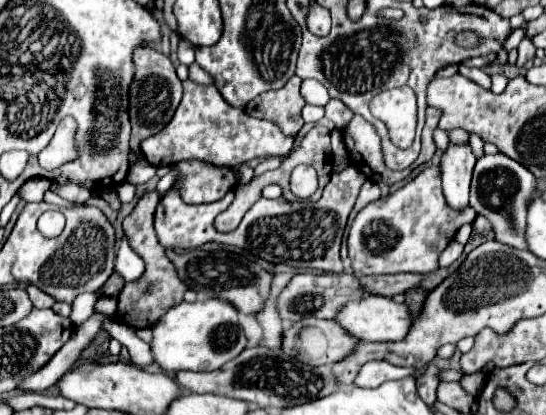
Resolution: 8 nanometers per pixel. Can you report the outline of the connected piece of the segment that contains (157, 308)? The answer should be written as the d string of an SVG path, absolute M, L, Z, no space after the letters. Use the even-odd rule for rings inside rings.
M155 191L153 193L147 193L137 203L135 211L123 219L123 231L127 233L131 247L145 261L145 273L141 275L141 279L137 279L133 283L125 283L123 291L117 297L119 303L117 303L115 317L119 321L127 323L129 327L135 327L135 329L153 327L155 321L159 321L161 315L165 315L173 305L177 305L177 303L183 301L183 293L187 291L187 285L179 279L179 275L175 271L175 265L169 261L169 257L165 255L163 245L159 243L159 239L155 235L155 229L153 229L153 213L155 213L157 203L159 203L159 195ZM149 285L151 285L151 291L147 293L147 287Z

